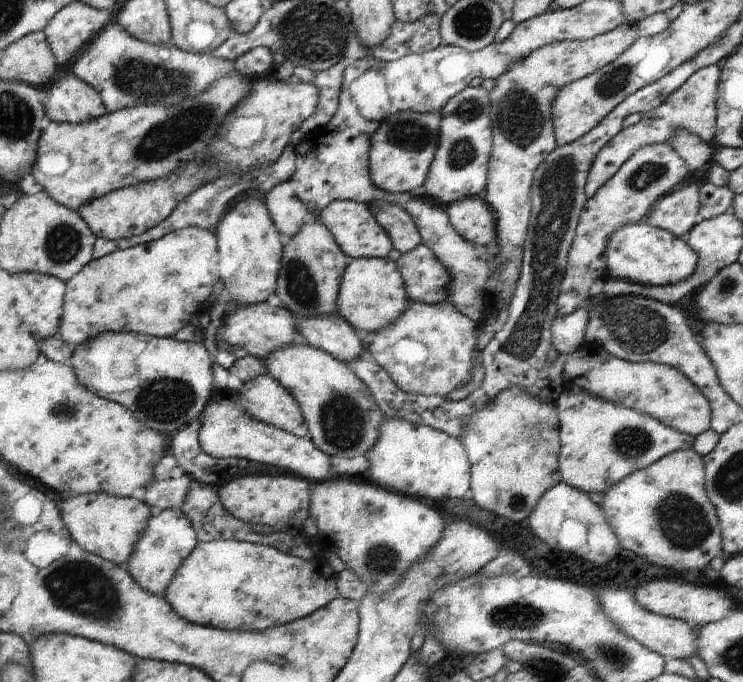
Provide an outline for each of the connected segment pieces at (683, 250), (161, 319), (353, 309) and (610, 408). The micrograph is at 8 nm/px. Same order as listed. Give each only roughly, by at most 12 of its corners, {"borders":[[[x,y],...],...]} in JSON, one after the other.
{"borders":[[[646,219],[606,244],[616,280],[676,284],[696,270],[685,238]],[[213,231],[92,259],[56,338],[173,337],[220,281]],[[396,262],[344,269],[338,314],[356,331],[396,322],[410,298]],[[569,382],[562,481],[606,492],[695,437]]]}

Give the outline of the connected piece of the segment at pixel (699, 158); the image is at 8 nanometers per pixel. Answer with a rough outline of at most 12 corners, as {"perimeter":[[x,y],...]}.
{"perimeter":[[676,130],[667,143],[690,172],[708,164],[715,145],[688,130]]}

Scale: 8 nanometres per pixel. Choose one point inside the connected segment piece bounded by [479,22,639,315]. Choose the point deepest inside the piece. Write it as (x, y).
(521, 102)

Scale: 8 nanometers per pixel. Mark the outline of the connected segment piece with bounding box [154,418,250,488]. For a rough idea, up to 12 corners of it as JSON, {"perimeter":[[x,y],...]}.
{"perimeter":[[202,419],[170,436],[154,479],[172,479],[179,466],[192,480],[219,488],[250,460],[219,459],[198,442]]}

